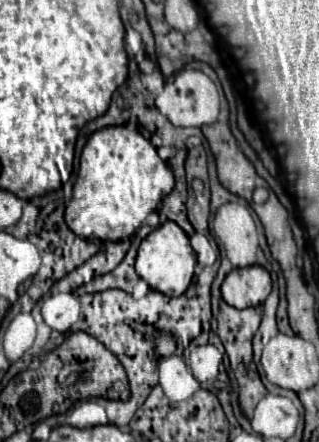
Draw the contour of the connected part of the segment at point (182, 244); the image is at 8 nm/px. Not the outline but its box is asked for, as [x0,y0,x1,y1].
[135,221,197,297]

